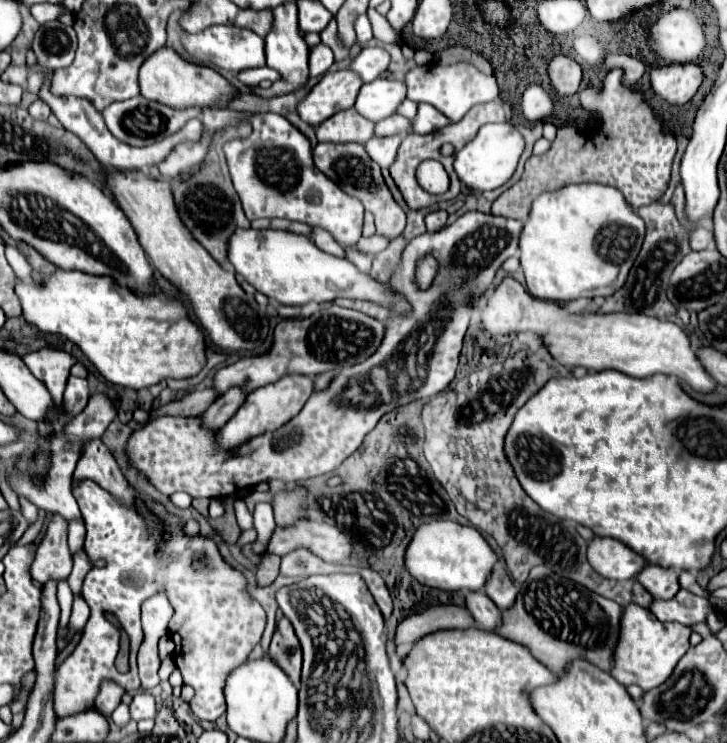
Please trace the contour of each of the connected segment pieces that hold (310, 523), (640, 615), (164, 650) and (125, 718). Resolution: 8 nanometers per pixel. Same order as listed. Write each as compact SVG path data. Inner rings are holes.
M307 517L285 529L275 527L267 551L283 557L299 547L309 549L327 563L343 563L351 553L351 537L333 525Z
M627 605L621 613L621 637L617 643L617 653L613 653L613 677L629 687L637 685L643 691L659 687L669 679L677 661L689 649L691 627L677 623L661 623L657 621L649 609L641 609L641 605Z
M163 636L158 643L159 657L161 660L172 657L175 652L175 644L170 636Z
M121 703L115 711L113 711L113 715L111 715L111 719L113 719L113 723L115 725L119 725L119 727L125 727L127 723L129 723L129 705L125 705L125 703Z

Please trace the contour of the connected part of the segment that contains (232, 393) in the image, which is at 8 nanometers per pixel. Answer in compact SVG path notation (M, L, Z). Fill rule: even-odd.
M231 387L201 417L205 417L207 425L211 427L223 427L233 417L233 413L237 413L237 409L243 405L245 397L247 393L241 387Z

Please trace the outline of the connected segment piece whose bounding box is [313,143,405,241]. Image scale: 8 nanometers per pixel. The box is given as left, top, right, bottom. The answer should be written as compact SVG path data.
M319 143L313 149L313 161L321 173L325 173L331 181L335 181L347 195L357 197L363 203L363 207L373 213L375 225L377 225L377 235L393 241L395 237L399 237L403 233L405 211L391 197L391 193L383 181L379 165L369 159L363 145L359 145L359 143Z

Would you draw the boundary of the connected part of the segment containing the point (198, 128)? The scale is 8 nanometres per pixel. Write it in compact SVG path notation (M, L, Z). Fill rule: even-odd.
M9 65L9 67L5 69L5 73L1 75L1 79L7 81L7 83L25 85L25 79L27 79L29 73L33 73L33 71L45 73L45 85L41 87L39 97L51 107L51 111L55 113L55 117L61 121L61 125L63 125L67 131L75 133L77 137L81 137L81 141L85 141L85 145L89 145L91 153L97 157L97 161L99 161L101 165L109 165L109 167L115 167L115 169L147 169L149 165L159 165L159 163L169 155L169 151L171 151L177 143L181 143L181 141L185 141L185 139L199 139L199 137L203 135L203 125L201 125L201 121L199 121L199 119L193 119L193 121L185 123L177 133L165 137L165 141L159 141L159 143L153 143L153 145L147 145L147 147L131 147L131 145L125 145L125 143L117 141L117 139L109 133L109 129L107 129L107 125L105 125L105 119L101 117L101 111L93 109L93 103L91 103L91 101L85 101L85 99L81 99L81 97L57 97L57 95L49 93L49 85L51 85L51 77L53 77L53 71L51 71L51 69L45 69L45 67L41 67L41 65L33 65L33 67L27 67L27 65L25 65L25 67Z

